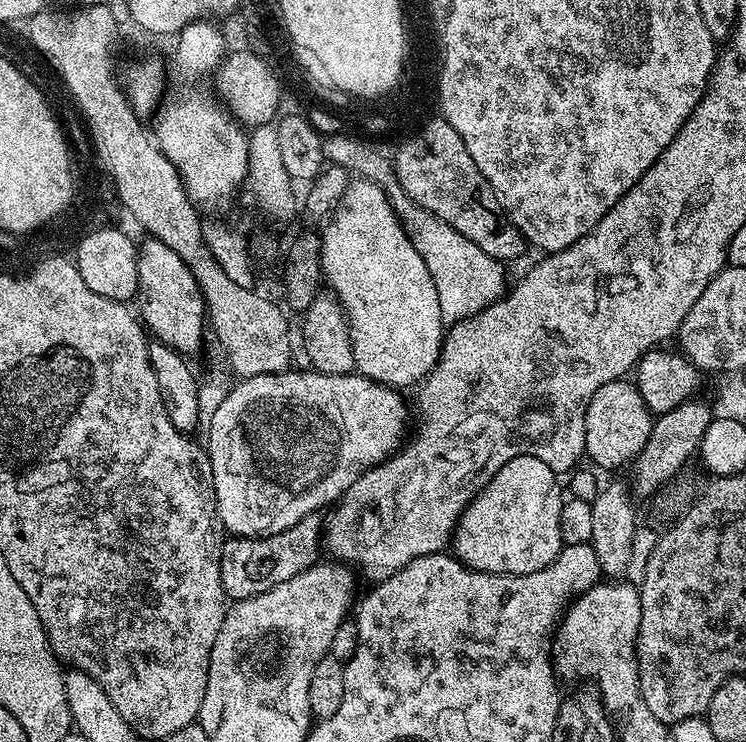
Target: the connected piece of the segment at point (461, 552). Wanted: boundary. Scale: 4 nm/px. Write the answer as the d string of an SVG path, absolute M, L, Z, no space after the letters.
M510 458L498 474L466 506L450 541L451 551L461 564L475 572L503 576L534 574L554 558L564 544L560 519L565 497L560 496L558 473L542 458Z

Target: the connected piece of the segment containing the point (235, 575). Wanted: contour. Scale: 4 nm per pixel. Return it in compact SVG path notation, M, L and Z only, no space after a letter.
M313 514L294 522L294 526L290 526L273 536L241 536L225 539L224 547L220 550L220 573L222 574L225 597L229 601L235 602L257 596L270 590L275 584L286 582L300 572L305 572L306 569L311 568L313 564L317 563L319 556L316 555L322 552L324 525L325 521L319 515Z

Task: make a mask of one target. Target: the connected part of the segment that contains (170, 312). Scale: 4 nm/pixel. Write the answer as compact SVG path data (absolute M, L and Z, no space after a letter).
M151 238L145 241L138 248L136 296L140 300L139 319L159 343L170 346L176 352L196 352L204 344L204 326L206 330L204 296L198 282L190 266L186 266L186 262L182 262L182 258L178 258L178 254L166 246L166 242Z

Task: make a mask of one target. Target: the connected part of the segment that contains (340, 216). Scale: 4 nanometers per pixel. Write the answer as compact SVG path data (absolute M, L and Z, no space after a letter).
M353 179L348 188L345 189L344 196L341 197L339 204L336 205L336 211L332 213L324 226L325 228L322 228L320 232L320 274L323 283L332 287L330 289L331 295L338 301L339 307L347 319L348 333L354 346L356 372L365 376L368 380L386 384L389 388L397 390L405 390L404 388L410 387L411 384L413 386L419 385L438 362L440 347L444 345L446 325L442 318L442 310L438 306L438 290L434 286L434 278L430 278L430 270L426 270L426 262L422 262L422 254L418 254L418 250L414 250L410 238L404 233L404 227L400 225L400 219L394 214L388 196L373 180Z

